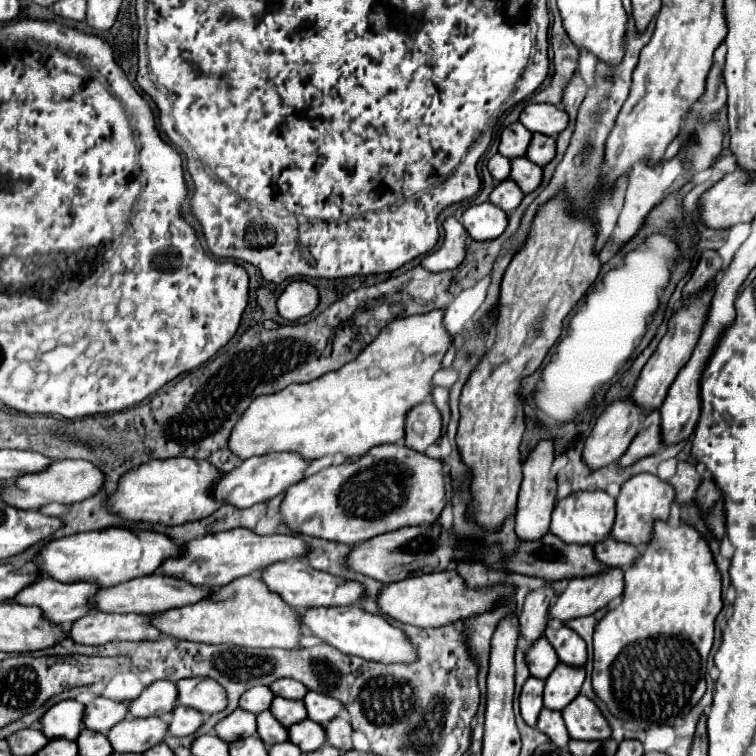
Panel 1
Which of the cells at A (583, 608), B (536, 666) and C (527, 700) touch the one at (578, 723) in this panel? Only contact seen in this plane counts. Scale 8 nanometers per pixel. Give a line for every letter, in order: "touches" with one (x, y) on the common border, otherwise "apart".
A: apart
B: apart
C: apart

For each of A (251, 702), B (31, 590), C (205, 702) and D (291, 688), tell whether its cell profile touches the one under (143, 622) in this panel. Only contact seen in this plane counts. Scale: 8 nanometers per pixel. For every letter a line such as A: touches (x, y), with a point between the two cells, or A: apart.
A: apart
B: touches (77, 619)
C: apart
D: apart

